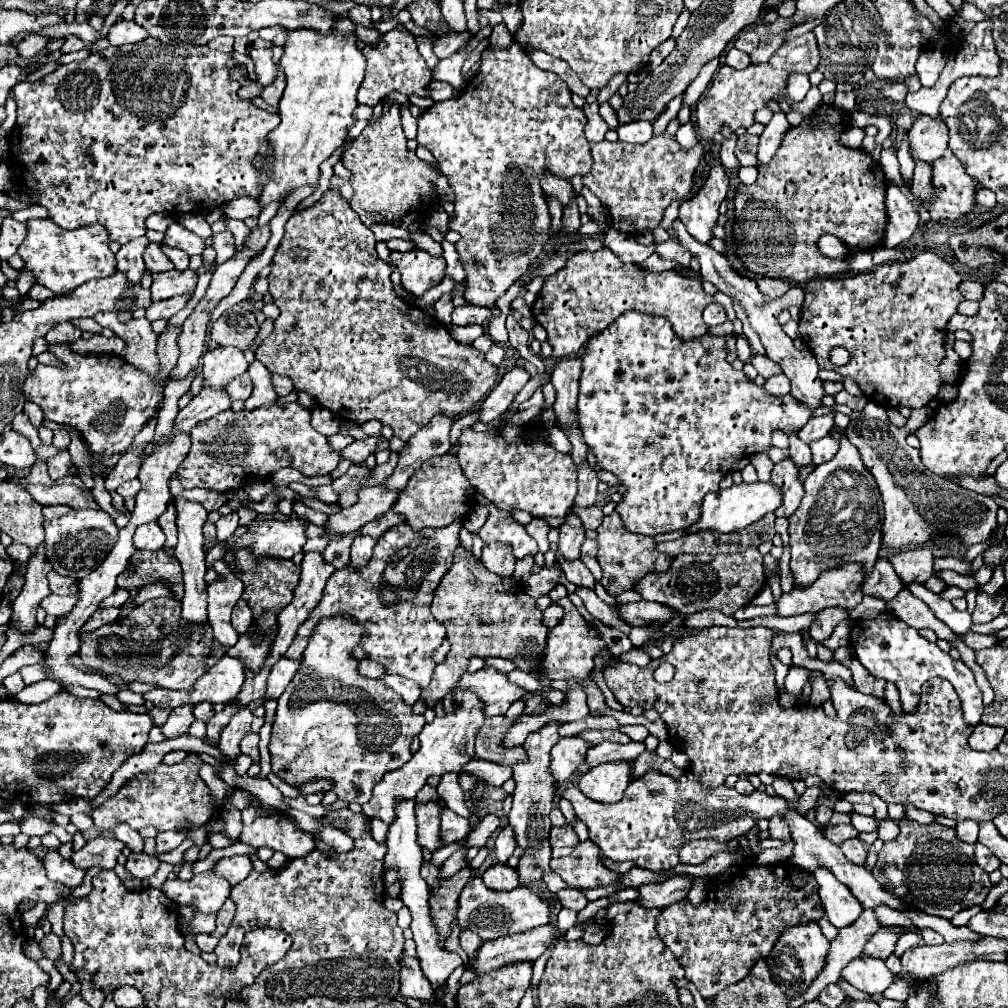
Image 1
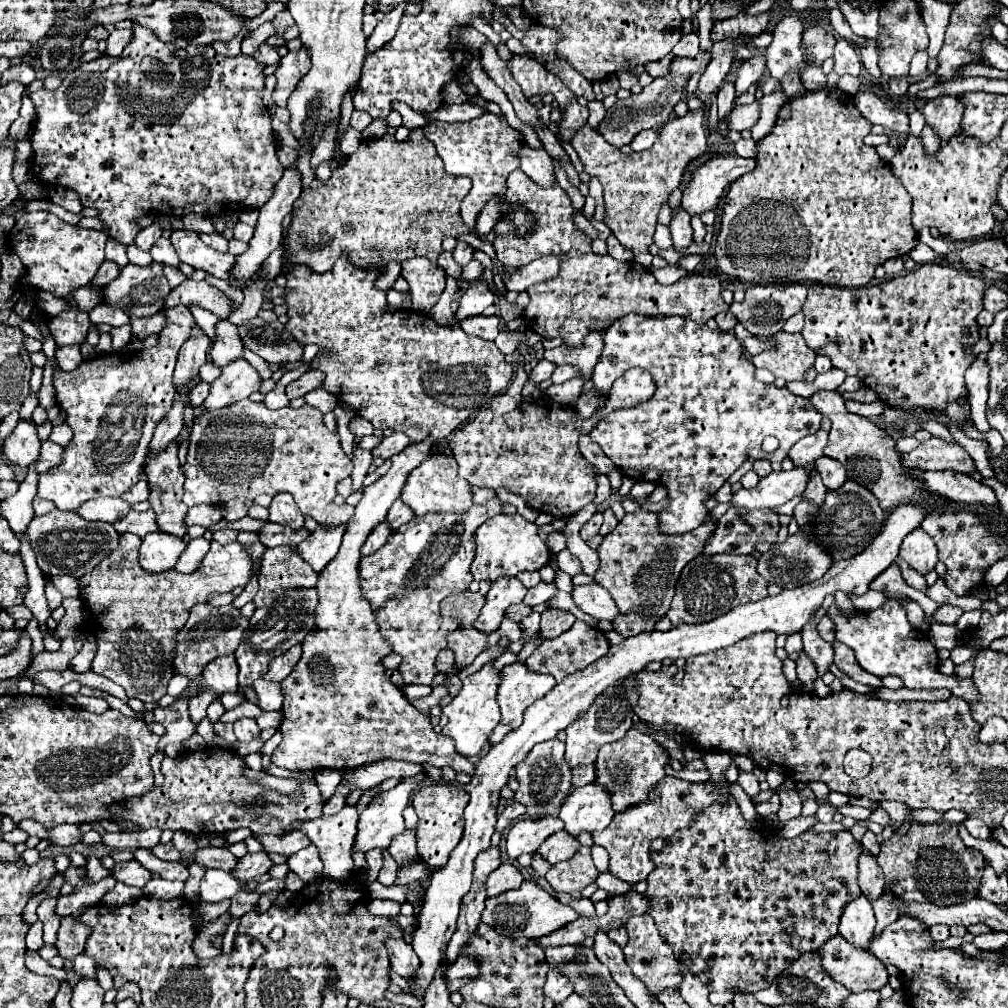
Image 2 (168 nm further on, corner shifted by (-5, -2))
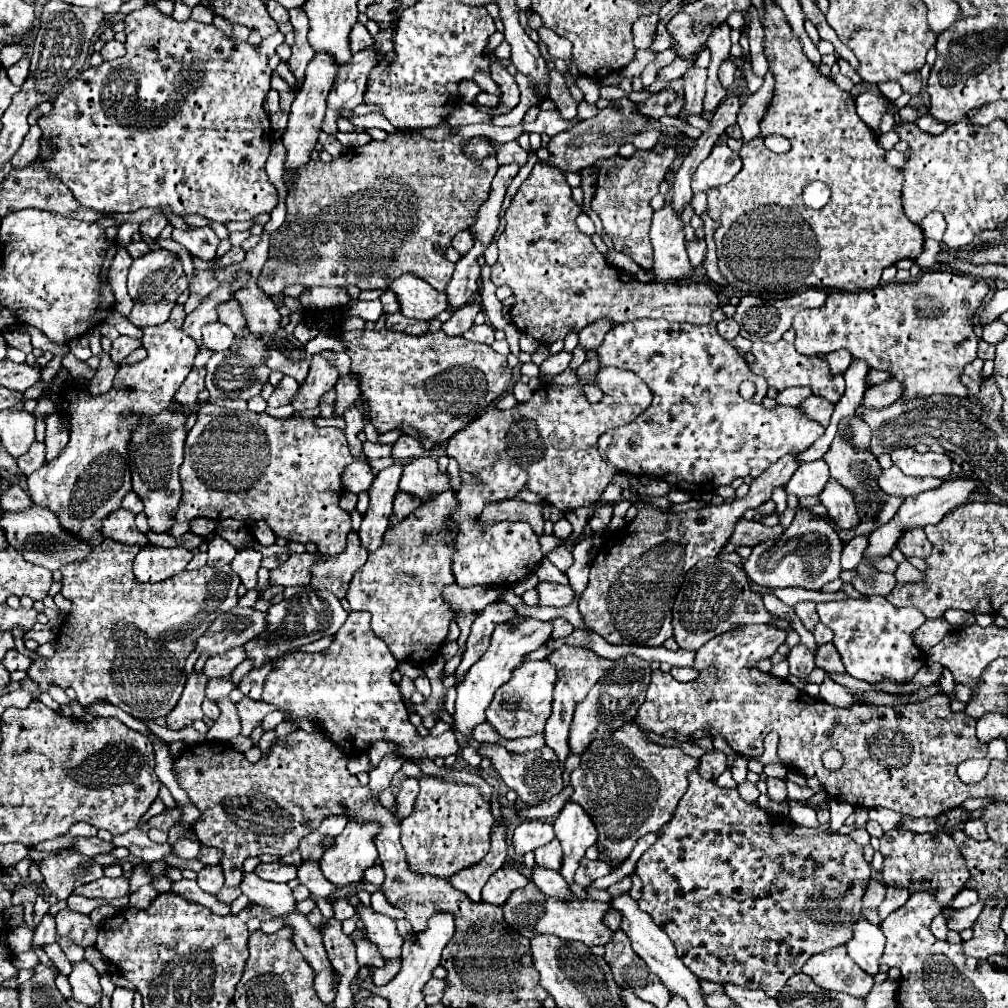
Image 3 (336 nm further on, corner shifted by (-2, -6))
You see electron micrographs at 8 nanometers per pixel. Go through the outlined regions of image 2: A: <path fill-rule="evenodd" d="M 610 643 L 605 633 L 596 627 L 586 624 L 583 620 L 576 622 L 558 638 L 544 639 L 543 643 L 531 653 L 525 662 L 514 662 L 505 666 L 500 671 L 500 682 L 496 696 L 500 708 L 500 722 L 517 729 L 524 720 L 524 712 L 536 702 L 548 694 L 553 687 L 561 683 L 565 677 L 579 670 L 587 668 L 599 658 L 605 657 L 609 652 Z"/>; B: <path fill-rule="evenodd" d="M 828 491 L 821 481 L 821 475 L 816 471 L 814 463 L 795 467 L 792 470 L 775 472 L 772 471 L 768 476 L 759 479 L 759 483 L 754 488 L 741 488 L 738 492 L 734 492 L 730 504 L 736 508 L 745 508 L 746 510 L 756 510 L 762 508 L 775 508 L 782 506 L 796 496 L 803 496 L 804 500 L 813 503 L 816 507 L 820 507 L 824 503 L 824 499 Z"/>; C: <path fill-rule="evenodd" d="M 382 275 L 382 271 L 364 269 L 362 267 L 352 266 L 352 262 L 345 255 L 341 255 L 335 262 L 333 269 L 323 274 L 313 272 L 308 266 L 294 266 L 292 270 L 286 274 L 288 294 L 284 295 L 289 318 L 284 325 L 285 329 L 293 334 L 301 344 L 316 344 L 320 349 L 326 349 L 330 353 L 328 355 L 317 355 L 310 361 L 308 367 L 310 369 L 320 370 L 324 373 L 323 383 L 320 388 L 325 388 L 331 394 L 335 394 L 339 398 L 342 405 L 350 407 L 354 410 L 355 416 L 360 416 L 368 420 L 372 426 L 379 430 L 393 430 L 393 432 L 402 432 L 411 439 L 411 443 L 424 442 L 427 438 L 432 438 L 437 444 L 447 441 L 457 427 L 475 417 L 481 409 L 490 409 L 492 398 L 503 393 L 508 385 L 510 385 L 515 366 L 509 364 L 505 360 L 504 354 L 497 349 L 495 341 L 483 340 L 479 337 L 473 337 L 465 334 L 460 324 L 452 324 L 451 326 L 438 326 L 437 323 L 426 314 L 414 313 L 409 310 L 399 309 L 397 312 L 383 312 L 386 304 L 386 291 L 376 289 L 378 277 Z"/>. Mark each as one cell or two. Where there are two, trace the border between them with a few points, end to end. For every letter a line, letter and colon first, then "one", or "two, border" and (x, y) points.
A: two, border (524, 662), (529, 670), (549, 673), (558, 682)
B: two, border (816, 471), (808, 479), (802, 494)
C: one

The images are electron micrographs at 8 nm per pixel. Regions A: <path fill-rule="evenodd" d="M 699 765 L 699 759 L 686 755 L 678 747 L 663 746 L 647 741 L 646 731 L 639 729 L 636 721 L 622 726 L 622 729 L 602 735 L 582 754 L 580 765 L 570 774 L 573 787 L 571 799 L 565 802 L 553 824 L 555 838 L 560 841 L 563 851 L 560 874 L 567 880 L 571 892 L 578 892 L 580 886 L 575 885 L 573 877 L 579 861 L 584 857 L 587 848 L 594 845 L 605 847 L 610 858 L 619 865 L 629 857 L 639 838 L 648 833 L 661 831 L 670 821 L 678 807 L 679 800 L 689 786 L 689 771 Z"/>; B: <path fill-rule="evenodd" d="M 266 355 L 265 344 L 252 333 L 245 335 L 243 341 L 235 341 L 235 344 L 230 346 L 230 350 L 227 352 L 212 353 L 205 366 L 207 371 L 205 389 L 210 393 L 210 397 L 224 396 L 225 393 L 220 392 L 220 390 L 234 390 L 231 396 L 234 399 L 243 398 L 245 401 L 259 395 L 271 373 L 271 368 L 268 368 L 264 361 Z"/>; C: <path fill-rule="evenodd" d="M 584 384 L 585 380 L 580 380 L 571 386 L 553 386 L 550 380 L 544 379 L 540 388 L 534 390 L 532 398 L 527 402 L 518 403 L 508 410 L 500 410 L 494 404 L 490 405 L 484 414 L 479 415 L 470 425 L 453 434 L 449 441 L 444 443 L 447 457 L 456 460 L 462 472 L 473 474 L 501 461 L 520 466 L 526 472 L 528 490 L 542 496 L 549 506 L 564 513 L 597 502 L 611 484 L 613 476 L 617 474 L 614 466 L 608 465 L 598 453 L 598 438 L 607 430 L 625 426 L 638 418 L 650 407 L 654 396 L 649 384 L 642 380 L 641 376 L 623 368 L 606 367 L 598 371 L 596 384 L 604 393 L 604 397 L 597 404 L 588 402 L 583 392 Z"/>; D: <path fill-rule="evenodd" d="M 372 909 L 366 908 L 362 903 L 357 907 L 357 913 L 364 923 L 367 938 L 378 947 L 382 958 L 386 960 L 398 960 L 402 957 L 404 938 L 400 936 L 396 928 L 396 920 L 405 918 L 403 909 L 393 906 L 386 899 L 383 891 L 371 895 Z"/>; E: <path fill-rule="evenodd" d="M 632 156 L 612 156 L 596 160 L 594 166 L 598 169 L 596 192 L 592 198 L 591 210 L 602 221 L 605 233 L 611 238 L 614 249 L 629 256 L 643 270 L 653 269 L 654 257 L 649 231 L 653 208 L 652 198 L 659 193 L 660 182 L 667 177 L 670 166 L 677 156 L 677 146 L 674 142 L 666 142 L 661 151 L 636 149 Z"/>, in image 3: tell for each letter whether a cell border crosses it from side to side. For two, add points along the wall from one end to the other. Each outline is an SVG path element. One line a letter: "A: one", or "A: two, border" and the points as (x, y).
A: two, border (570, 799), (575, 801), (593, 821), (597, 830), (597, 844)
B: one
C: one
D: two, border (372, 909), (388, 915), (394, 921)
E: one

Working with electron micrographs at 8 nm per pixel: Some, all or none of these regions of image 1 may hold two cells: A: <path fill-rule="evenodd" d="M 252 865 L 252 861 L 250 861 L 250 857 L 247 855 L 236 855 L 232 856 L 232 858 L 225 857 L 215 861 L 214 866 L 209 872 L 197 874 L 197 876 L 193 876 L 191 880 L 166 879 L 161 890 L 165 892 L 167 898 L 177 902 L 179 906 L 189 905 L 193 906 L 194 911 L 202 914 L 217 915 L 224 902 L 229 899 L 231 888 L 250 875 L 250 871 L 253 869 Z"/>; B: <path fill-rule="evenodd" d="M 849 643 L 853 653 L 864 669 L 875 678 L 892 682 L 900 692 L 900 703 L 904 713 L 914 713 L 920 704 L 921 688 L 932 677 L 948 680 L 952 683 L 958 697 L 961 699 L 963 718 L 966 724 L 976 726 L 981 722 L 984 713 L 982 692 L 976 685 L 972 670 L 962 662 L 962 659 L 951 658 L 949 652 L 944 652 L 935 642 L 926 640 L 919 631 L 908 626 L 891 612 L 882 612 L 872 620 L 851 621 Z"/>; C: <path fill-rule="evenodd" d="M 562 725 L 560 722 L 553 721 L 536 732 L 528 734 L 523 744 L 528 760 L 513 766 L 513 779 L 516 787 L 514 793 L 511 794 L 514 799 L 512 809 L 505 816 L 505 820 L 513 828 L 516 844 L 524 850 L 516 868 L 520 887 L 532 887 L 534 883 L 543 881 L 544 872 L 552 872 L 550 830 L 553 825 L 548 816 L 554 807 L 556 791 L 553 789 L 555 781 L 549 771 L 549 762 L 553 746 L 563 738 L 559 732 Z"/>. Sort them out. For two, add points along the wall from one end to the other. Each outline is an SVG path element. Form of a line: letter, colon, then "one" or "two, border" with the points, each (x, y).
A: two, border (209, 872), (220, 875), (232, 886)
B: one
C: one

